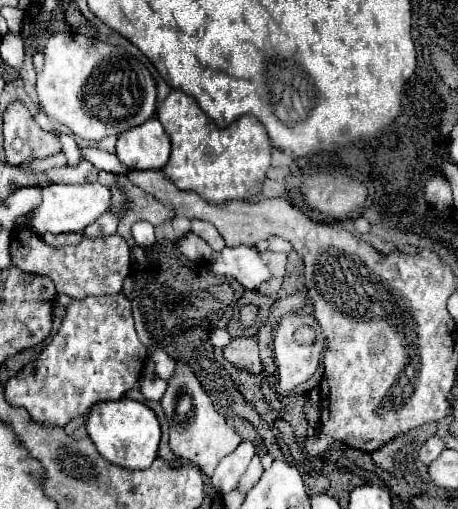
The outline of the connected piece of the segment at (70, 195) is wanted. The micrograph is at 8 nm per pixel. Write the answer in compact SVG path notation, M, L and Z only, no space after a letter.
M85 183L85 185L51 185L41 191L41 205L33 211L31 219L31 231L37 235L43 233L83 233L83 227L87 227L93 219L97 219L103 211L111 207L111 191L107 187L97 183Z

